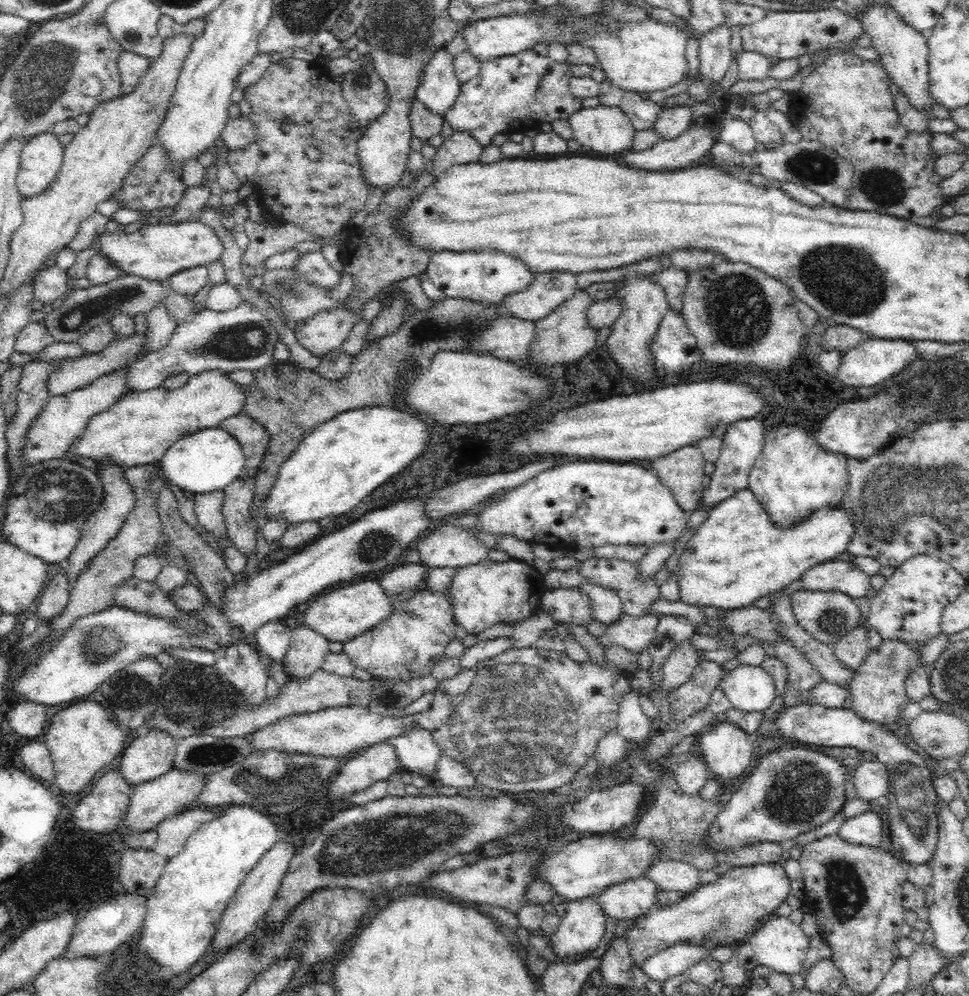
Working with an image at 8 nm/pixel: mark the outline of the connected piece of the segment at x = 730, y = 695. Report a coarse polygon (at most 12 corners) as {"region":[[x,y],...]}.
{"region":[[761,665],[724,670],[719,687],[737,711],[763,713],[775,698]]}

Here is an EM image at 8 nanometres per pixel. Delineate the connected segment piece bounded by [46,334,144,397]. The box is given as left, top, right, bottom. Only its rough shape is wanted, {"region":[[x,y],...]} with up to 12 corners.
{"region":[[144,334],[104,350],[50,361],[48,396],[72,392],[142,350]]}

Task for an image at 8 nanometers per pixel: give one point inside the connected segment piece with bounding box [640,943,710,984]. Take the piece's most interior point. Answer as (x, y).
(670, 963)

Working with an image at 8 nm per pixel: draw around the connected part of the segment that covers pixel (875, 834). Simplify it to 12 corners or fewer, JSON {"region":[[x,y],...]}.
{"region":[[881,812],[849,818],[838,835],[850,844],[880,847]]}

